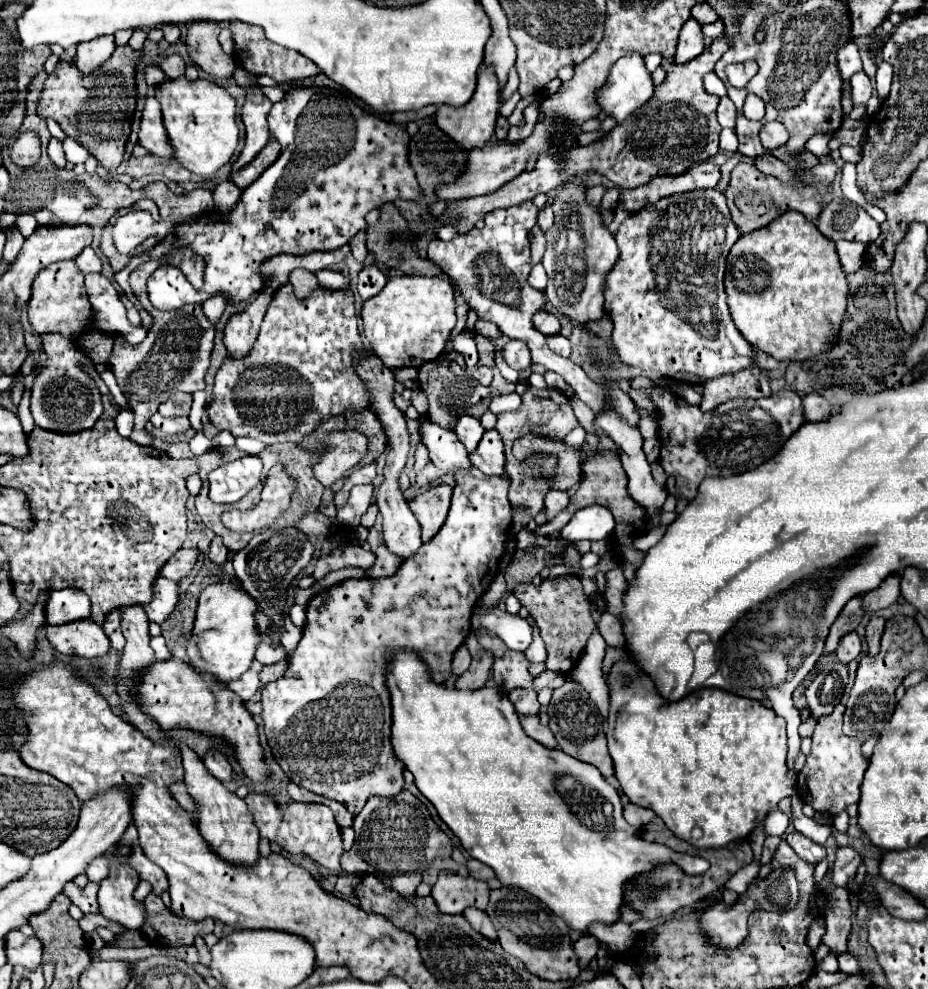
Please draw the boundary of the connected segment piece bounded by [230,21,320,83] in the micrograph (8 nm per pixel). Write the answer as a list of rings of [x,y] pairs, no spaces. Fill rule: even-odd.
[[[230,21],[230,31],[232,31],[232,39],[234,39],[234,59],[252,75],[268,75],[276,83],[290,83],[290,81],[300,81],[300,79],[314,77],[320,73],[316,63],[310,61],[308,57],[268,41],[264,31],[260,31],[260,27],[252,27],[252,25],[246,25],[240,21]]]

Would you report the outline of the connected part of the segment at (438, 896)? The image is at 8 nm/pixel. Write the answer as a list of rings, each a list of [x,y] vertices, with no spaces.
[[[440,871],[436,885],[432,887],[432,897],[442,913],[456,915],[466,907],[486,909],[488,905],[488,885],[472,877],[460,877],[450,871]]]

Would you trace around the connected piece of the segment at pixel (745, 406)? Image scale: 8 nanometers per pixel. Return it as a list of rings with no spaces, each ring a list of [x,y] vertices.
[[[778,391],[766,399],[734,399],[726,401],[714,411],[714,421],[710,413],[702,413],[700,407],[688,405],[682,397],[674,393],[662,393],[654,395],[654,403],[660,411],[660,439],[662,439],[662,451],[660,451],[660,465],[664,467],[668,479],[666,479],[666,491],[674,495],[676,499],[694,499],[698,493],[698,485],[706,477],[728,477],[738,475],[744,471],[750,471],[764,461],[772,459],[786,439],[806,421],[802,411],[802,399],[794,391]]]

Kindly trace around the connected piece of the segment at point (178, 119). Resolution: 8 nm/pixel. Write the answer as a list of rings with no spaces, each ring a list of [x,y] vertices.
[[[178,77],[158,85],[154,95],[162,103],[164,127],[180,165],[196,175],[210,177],[232,159],[238,147],[236,101],[224,87],[206,79],[188,81],[186,77]]]

